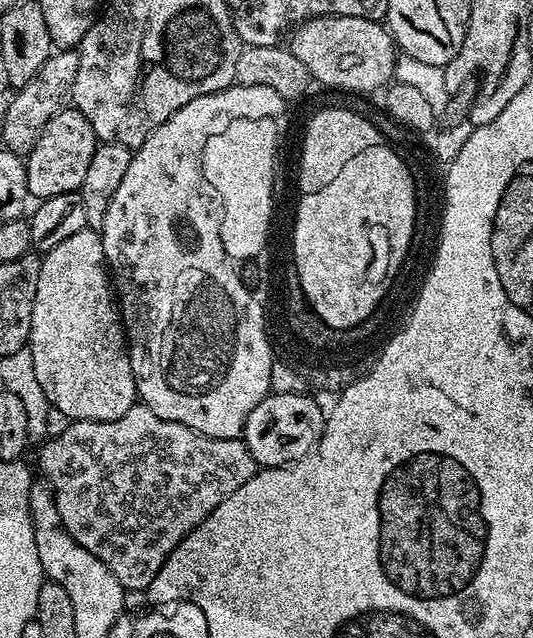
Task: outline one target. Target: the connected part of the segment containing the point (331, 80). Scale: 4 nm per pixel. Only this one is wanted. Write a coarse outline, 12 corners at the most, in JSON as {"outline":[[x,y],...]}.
{"outline":[[313,17],[288,48],[318,85],[370,93],[400,50],[383,22]]}

